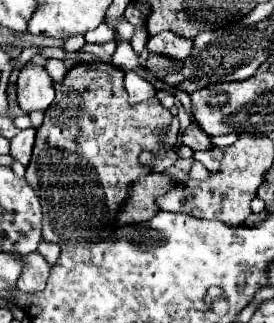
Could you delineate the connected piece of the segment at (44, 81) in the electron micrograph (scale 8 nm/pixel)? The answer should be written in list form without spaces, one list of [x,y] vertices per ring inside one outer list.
[[[26,65],[18,75],[16,103],[22,111],[46,111],[54,101],[52,79],[44,67]]]

